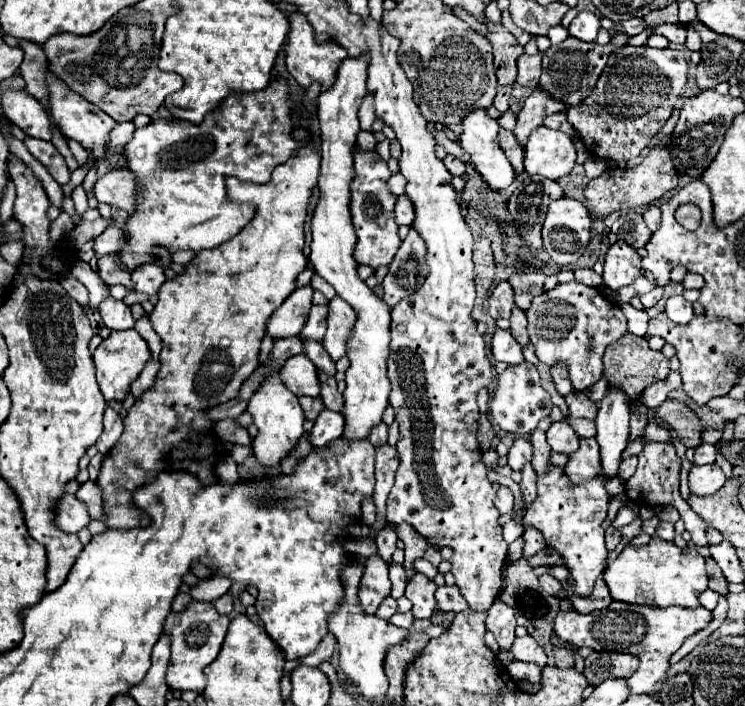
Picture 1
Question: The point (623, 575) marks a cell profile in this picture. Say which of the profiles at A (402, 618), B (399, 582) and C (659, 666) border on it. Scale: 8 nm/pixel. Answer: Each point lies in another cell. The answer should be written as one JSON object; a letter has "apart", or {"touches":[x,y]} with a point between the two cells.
{"A":"apart","B":"apart","C":{"touches":[655,607]}}

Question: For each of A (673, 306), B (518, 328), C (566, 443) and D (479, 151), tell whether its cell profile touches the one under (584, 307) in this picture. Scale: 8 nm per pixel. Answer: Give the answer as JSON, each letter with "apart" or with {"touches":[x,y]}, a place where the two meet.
{"A":"apart","B":{"touches":[526,326]},"C":"apart","D":"apart"}

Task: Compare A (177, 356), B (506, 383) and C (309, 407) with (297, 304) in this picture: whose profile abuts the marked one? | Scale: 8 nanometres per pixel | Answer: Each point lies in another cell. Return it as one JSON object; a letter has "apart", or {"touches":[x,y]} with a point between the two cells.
{"A":{"touches":[278,307]},"B":"apart","C":"apart"}

